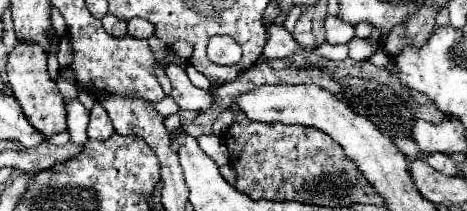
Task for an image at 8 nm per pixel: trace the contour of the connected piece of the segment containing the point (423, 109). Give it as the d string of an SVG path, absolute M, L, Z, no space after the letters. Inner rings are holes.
M297 51L283 59L259 59L259 63L253 67L253 71L245 71L245 75L241 75L241 79L237 79L237 83L227 83L225 87L213 89L213 105L207 111L201 111L195 119L185 121L183 131L193 137L211 134L213 121L217 119L217 115L223 109L229 109L233 105L235 95L253 91L261 85L301 85L301 83L313 83L317 87L333 91L333 95L341 95L341 85L343 85L341 99L351 103L349 107L353 111L357 111L361 115L367 113L367 119L377 123L377 127L381 131L393 129L393 133L397 133L397 137L411 137L411 129L417 119L438 124L445 117L437 107L433 107L433 103L429 103L429 99L425 95L405 87L399 79L393 77L393 73L389 73L381 67L375 67L371 63L359 63L353 59L331 61L331 59L319 57L311 51Z

